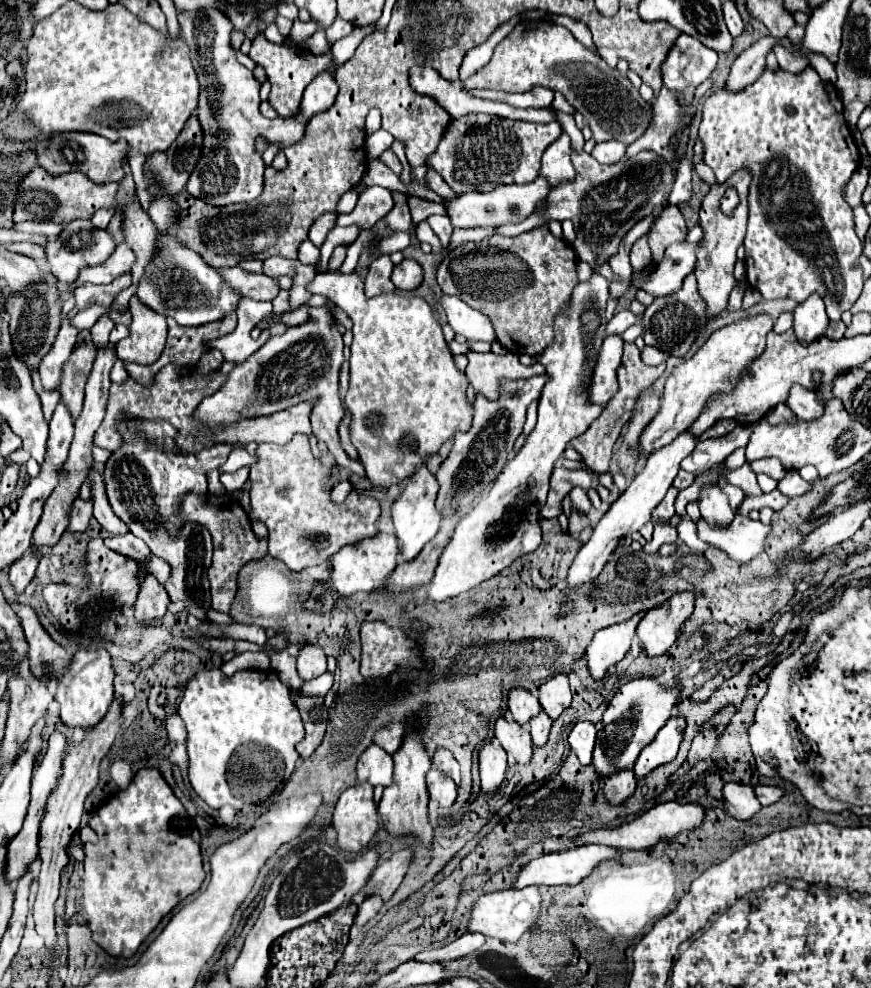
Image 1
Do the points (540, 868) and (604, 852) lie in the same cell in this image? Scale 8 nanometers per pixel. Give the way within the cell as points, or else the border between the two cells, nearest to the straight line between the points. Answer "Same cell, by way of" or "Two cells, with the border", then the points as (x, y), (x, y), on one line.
Same cell, by way of (572, 862)

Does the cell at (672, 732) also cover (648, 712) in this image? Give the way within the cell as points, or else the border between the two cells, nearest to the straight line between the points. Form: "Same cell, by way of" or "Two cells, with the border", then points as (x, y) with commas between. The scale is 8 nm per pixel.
Two cells, with the border (639, 756), (644, 751), (644, 748), (649, 746), (651, 741), (654, 741), (658, 732), (666, 725), (666, 722), (673, 716), (673, 713), (676, 712)

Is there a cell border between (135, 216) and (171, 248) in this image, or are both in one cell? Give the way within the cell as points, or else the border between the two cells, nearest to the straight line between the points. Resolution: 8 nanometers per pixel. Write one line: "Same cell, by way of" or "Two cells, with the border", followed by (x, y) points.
Two cells, with the border (135, 295), (138, 291), (140, 280), (142, 280), (142, 276), (145, 274), (145, 269), (159, 250), (159, 230), (147, 212)

